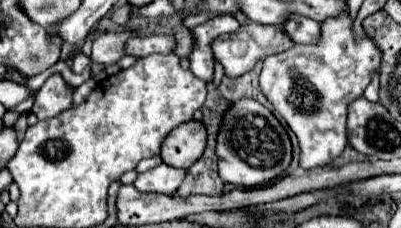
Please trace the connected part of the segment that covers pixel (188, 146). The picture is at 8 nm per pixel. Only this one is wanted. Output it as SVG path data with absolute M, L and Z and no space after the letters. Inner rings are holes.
M189 121L175 127L161 145L161 159L171 167L189 169L207 145L207 133L201 121Z

